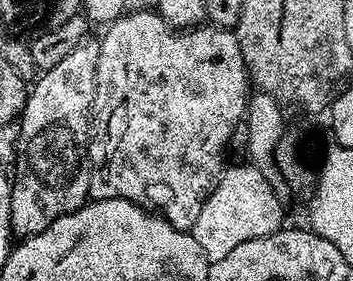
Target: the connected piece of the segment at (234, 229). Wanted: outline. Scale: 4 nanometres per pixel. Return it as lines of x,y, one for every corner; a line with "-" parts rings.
248,162
233,164
222,171
216,186
211,190
199,218
195,218
192,234
195,242
203,249
203,254
210,262
223,258
240,246
242,242
251,242
251,238
263,238
282,227
283,207
275,198
275,193
259,174
259,170

